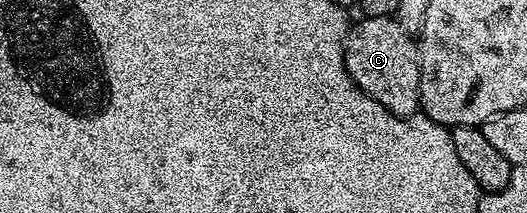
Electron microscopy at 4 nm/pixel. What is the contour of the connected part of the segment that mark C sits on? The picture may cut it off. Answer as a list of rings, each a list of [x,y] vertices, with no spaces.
[[[365,16],[351,26],[344,41],[346,71],[370,99],[382,103],[394,115],[413,116],[420,109],[420,47],[417,38],[397,23],[395,16]]]

